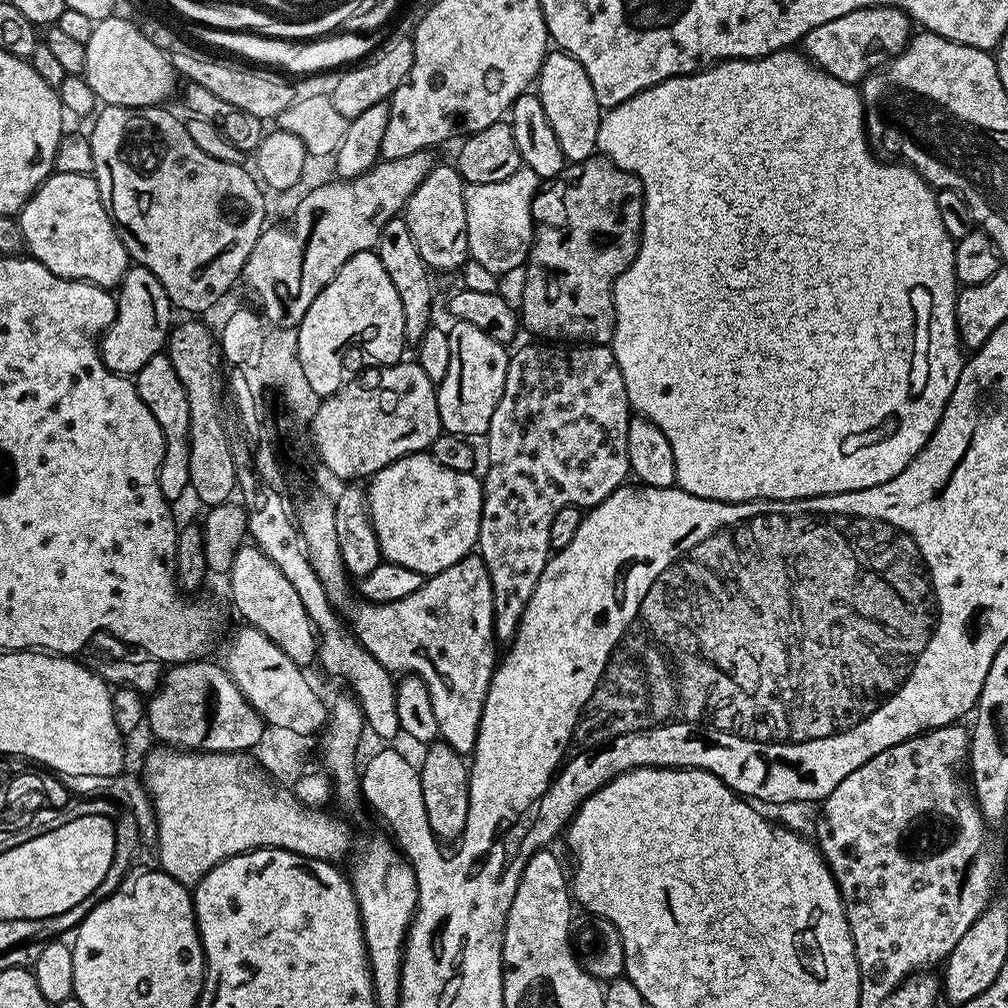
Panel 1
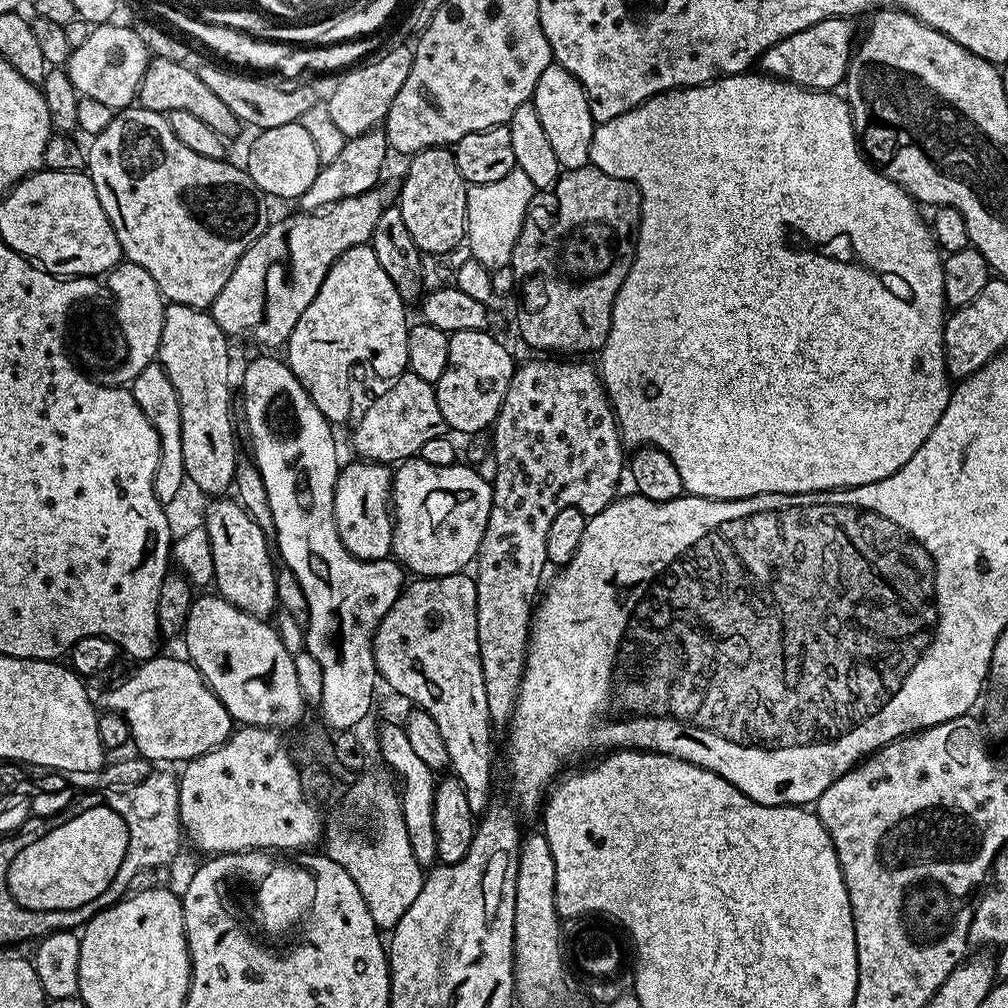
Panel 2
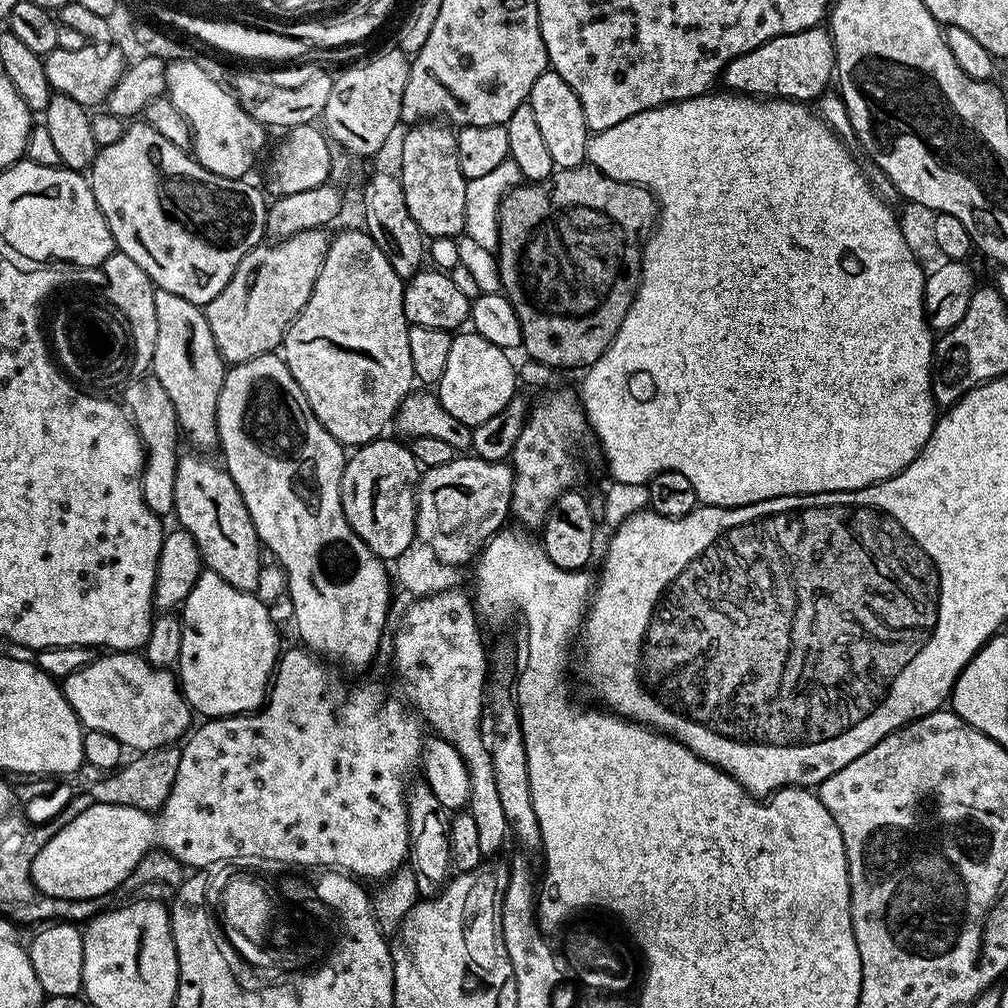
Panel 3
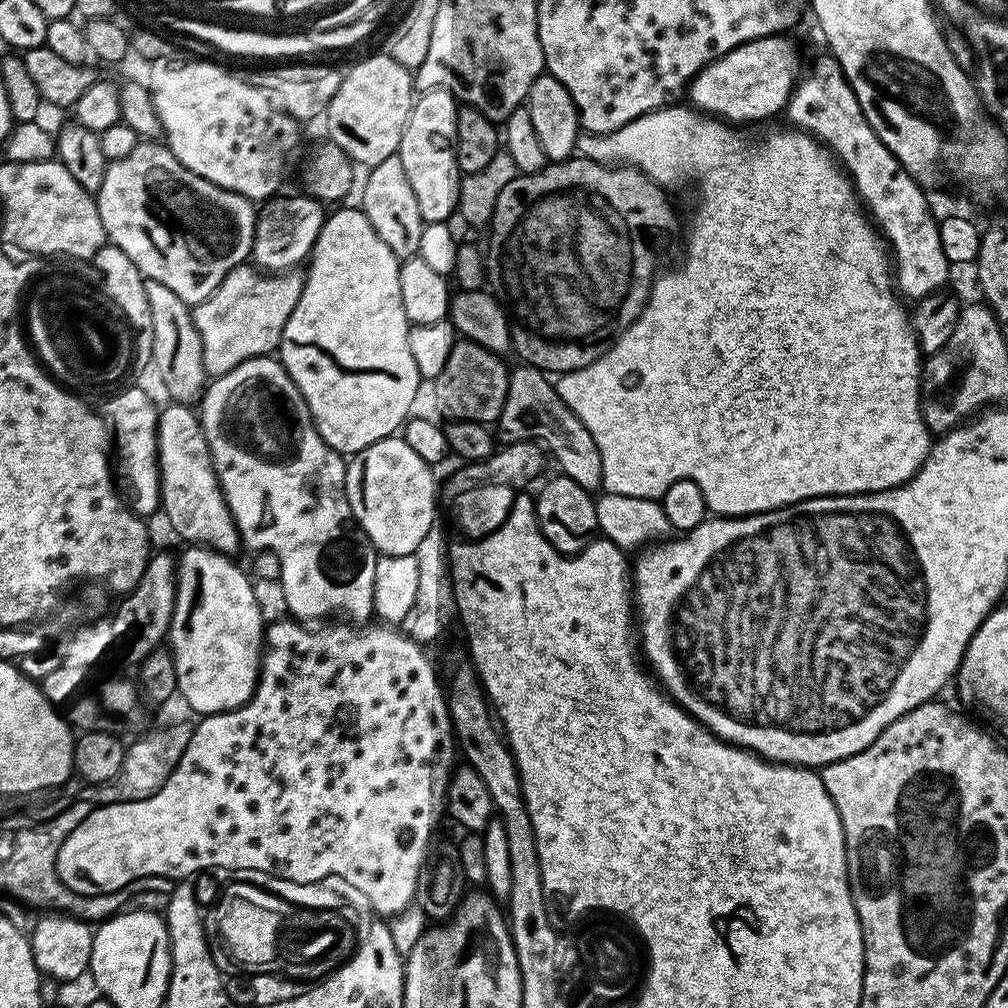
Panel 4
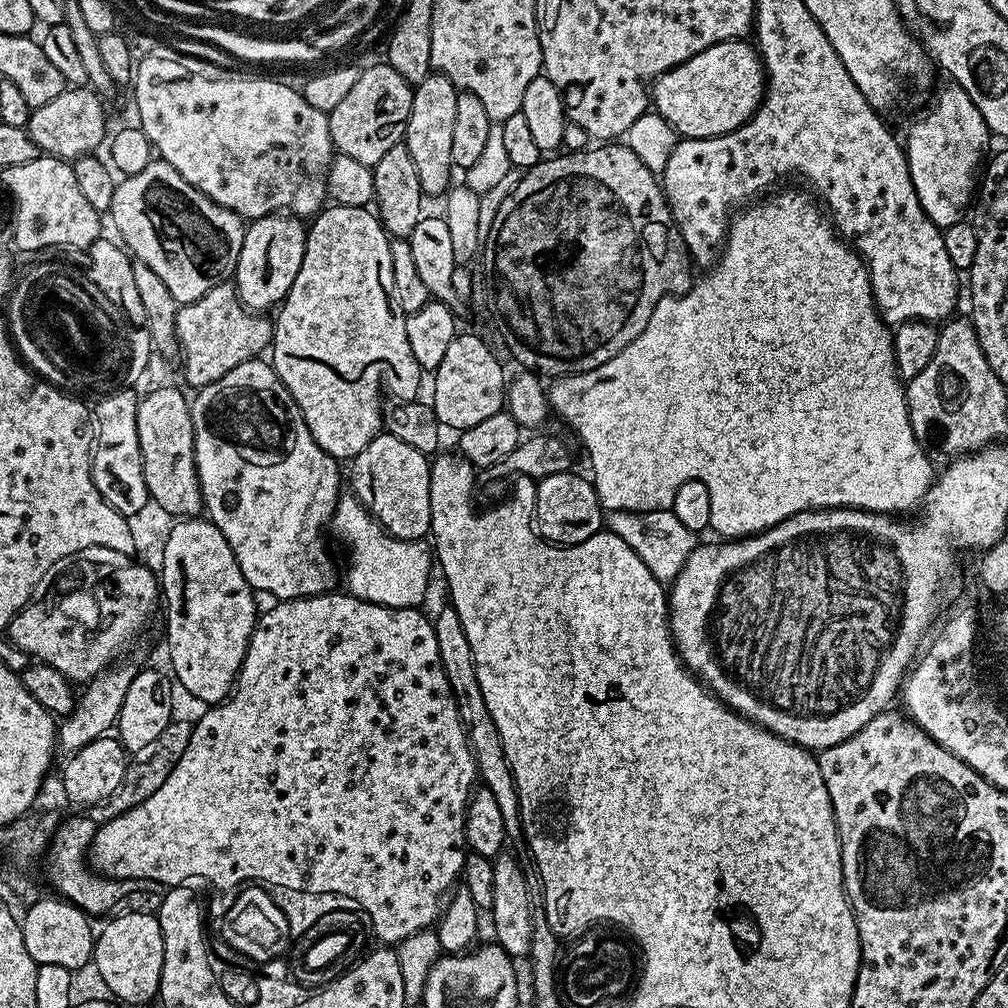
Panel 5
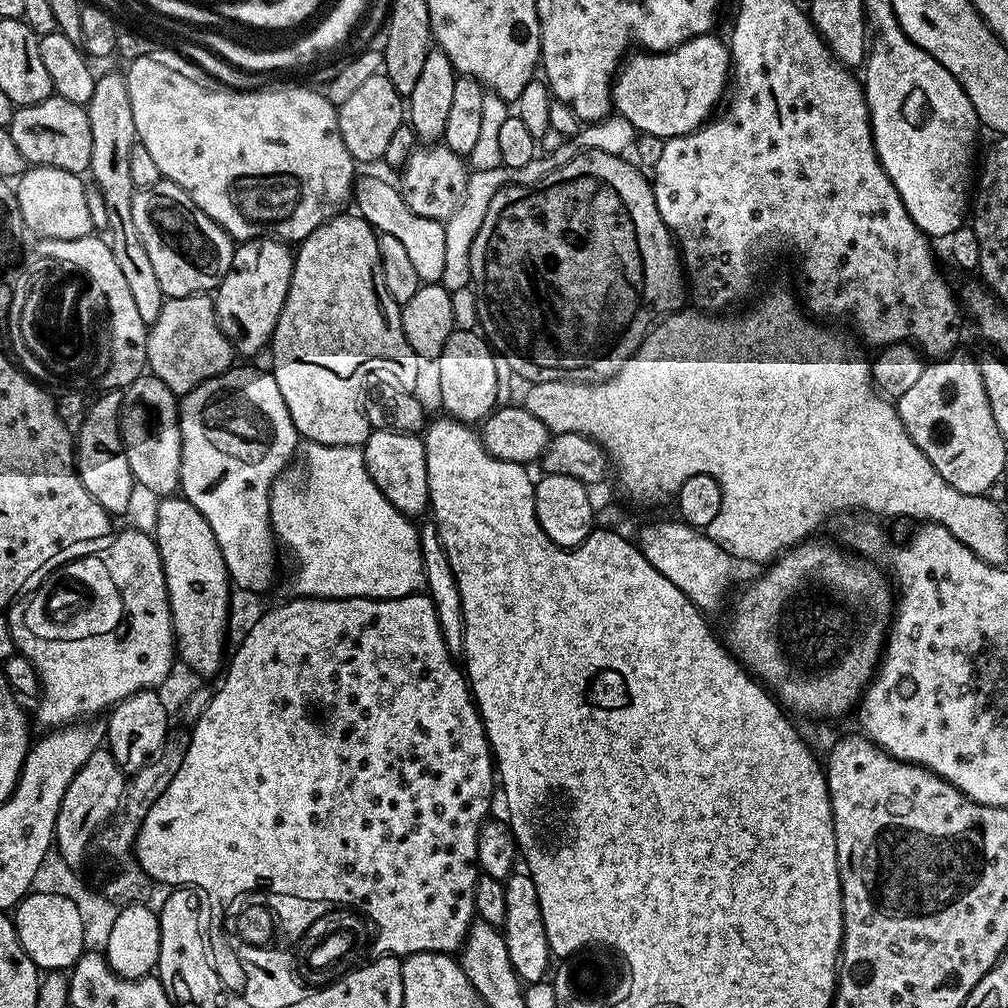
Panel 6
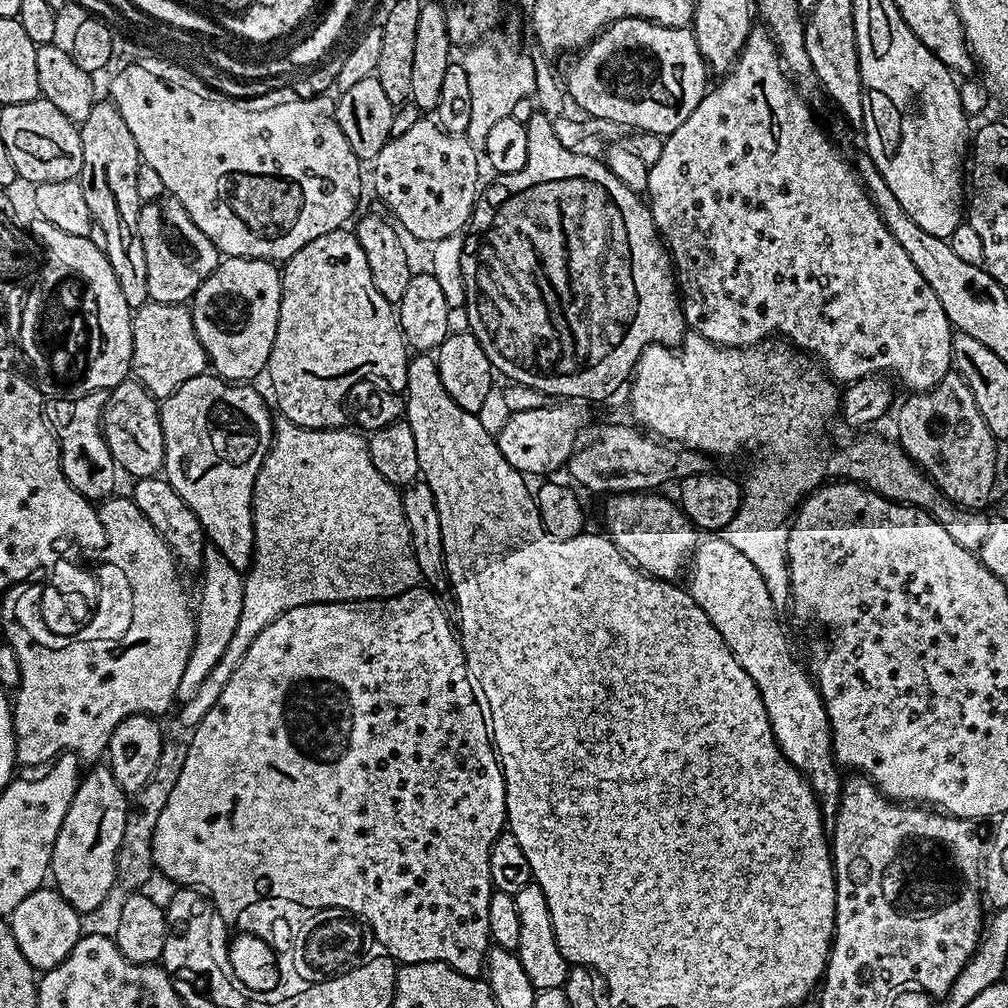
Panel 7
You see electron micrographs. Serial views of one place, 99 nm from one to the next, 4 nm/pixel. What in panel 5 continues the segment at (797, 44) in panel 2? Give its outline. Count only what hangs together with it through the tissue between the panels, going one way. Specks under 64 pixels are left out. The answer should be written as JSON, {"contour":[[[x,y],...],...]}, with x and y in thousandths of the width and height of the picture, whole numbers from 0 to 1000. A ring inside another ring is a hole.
{"contour":[[[731,38],[712,42],[651,76],[645,99],[664,128],[672,127],[676,136],[685,139],[718,135],[732,129],[749,113],[760,94],[760,72],[753,51],[740,41]]]}

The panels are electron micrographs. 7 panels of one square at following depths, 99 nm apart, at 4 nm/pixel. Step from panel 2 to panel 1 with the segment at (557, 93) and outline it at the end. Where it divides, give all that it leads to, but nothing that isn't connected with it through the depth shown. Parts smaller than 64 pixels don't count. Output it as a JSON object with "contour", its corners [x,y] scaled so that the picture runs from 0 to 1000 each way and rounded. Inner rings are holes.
{"contour":[[[553,48],[545,51],[532,78],[532,91],[561,158],[564,162],[571,162],[590,154],[593,135],[597,133],[597,108],[577,63]]]}

